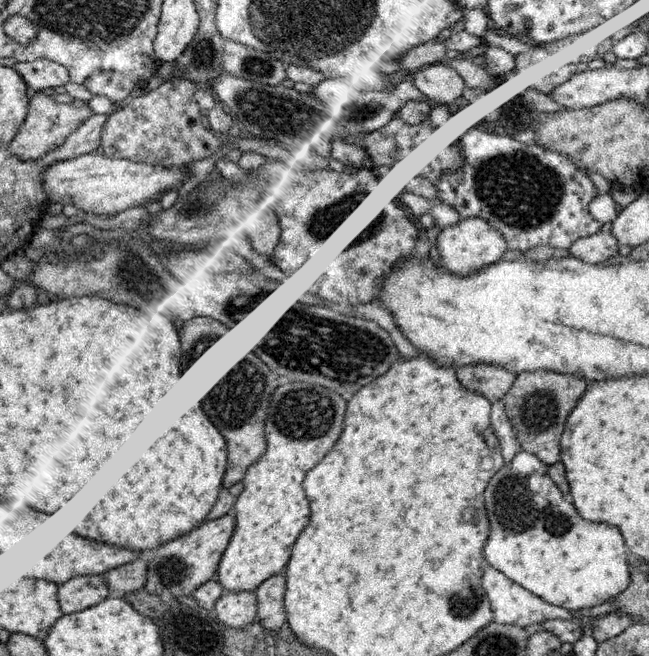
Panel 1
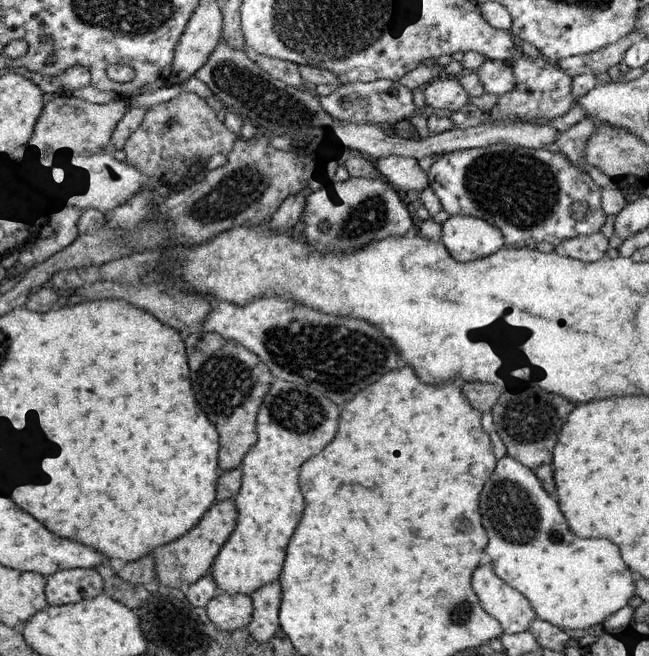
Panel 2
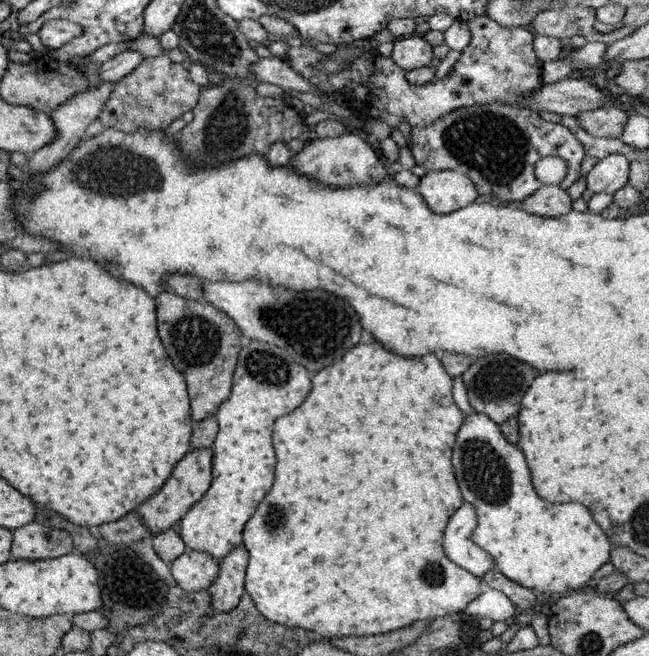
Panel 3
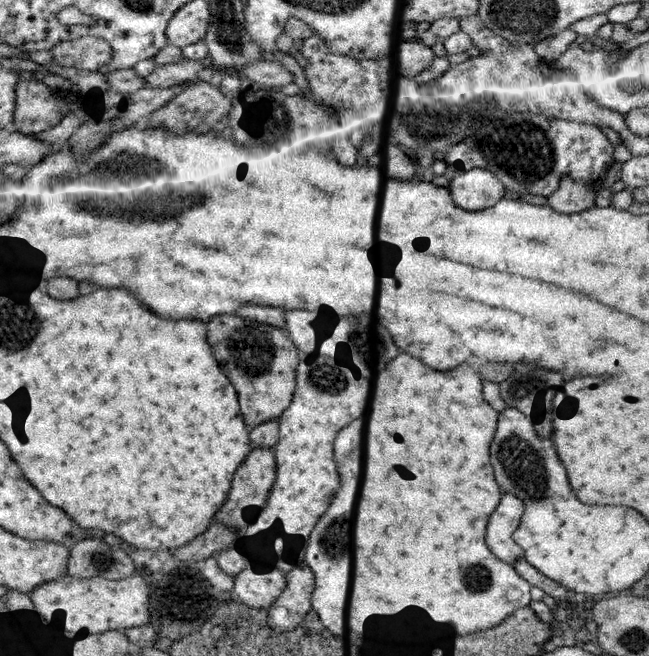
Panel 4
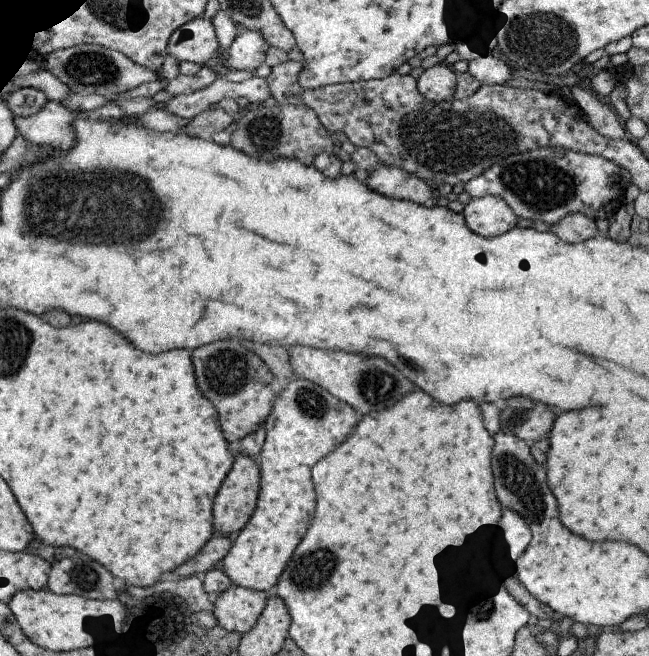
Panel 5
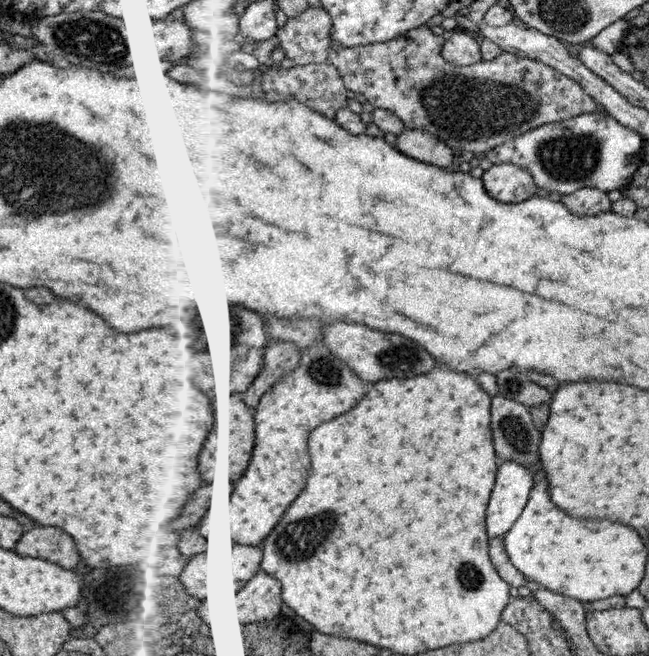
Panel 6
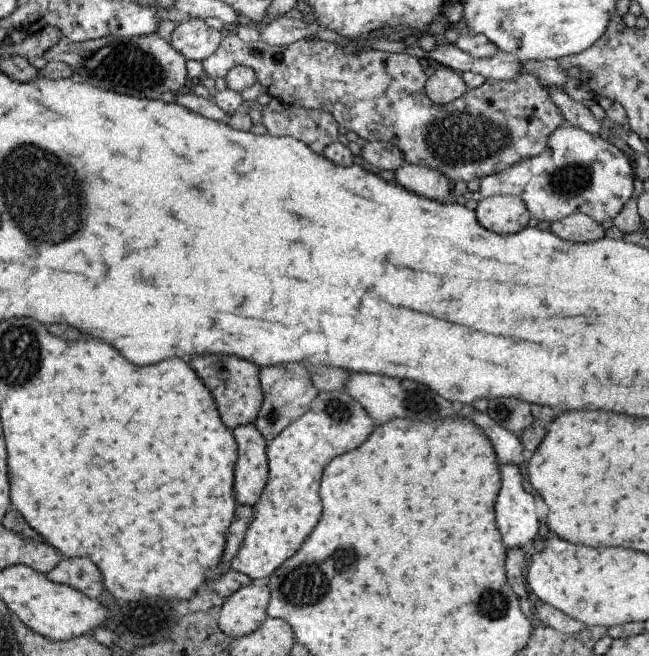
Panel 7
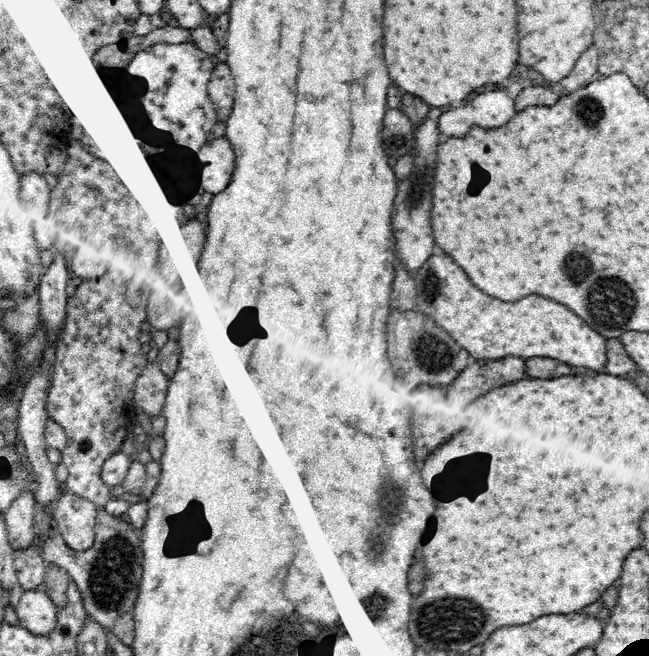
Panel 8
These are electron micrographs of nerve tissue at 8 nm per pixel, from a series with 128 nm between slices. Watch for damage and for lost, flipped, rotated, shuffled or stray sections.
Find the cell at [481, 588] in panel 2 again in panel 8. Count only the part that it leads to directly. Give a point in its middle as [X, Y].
[493, 106]

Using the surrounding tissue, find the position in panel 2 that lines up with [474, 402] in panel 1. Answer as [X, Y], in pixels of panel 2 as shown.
[466, 406]

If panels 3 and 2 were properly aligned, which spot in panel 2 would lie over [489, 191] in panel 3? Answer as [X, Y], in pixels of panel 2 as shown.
[522, 231]

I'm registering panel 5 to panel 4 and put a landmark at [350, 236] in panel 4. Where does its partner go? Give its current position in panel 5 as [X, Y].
[328, 260]

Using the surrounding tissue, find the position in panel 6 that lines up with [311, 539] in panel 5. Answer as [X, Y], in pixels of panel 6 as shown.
[301, 502]

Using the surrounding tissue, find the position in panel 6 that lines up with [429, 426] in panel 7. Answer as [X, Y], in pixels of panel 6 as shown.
[433, 393]

